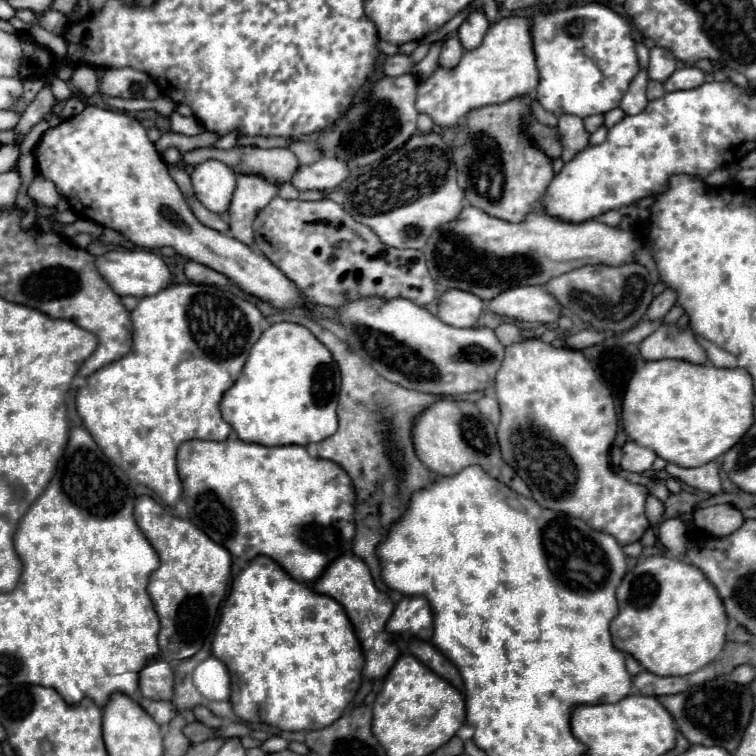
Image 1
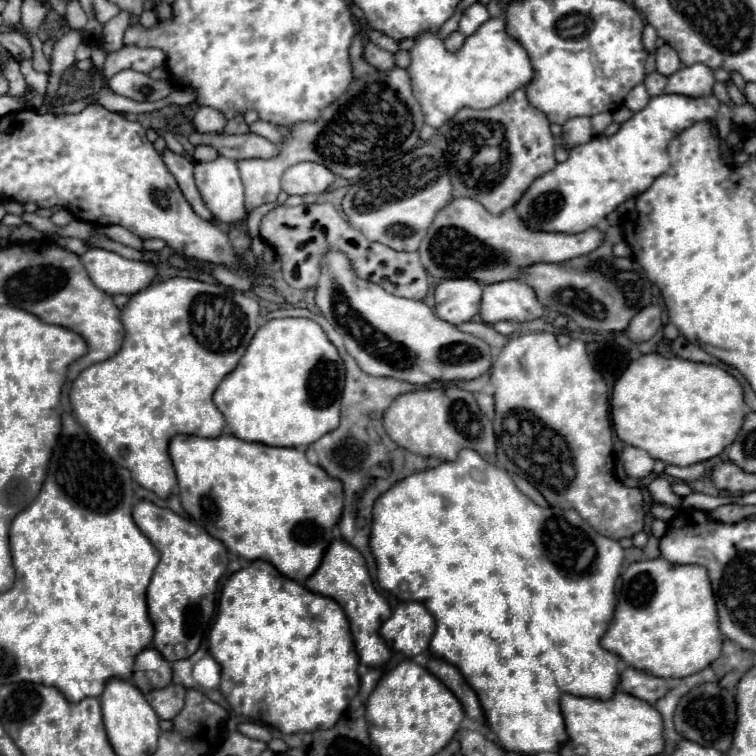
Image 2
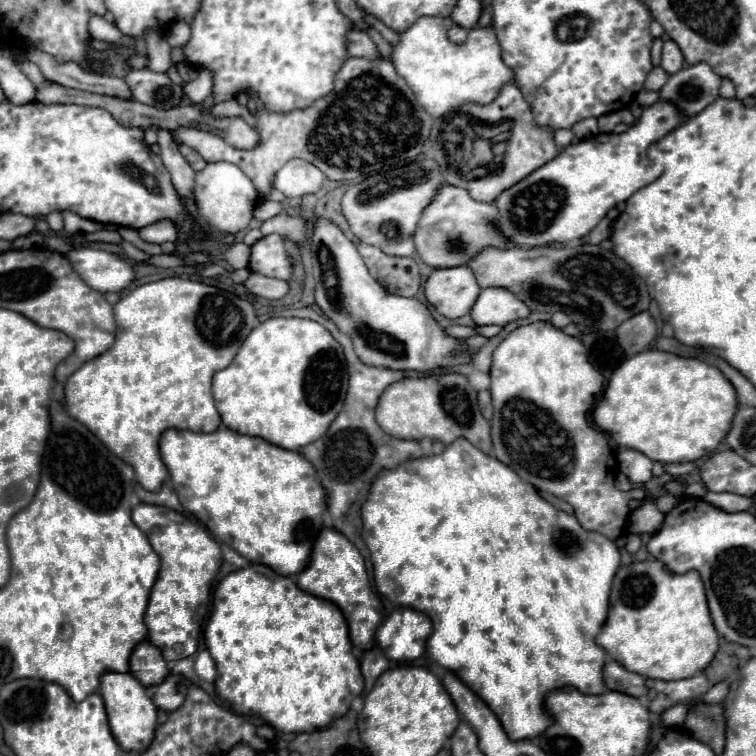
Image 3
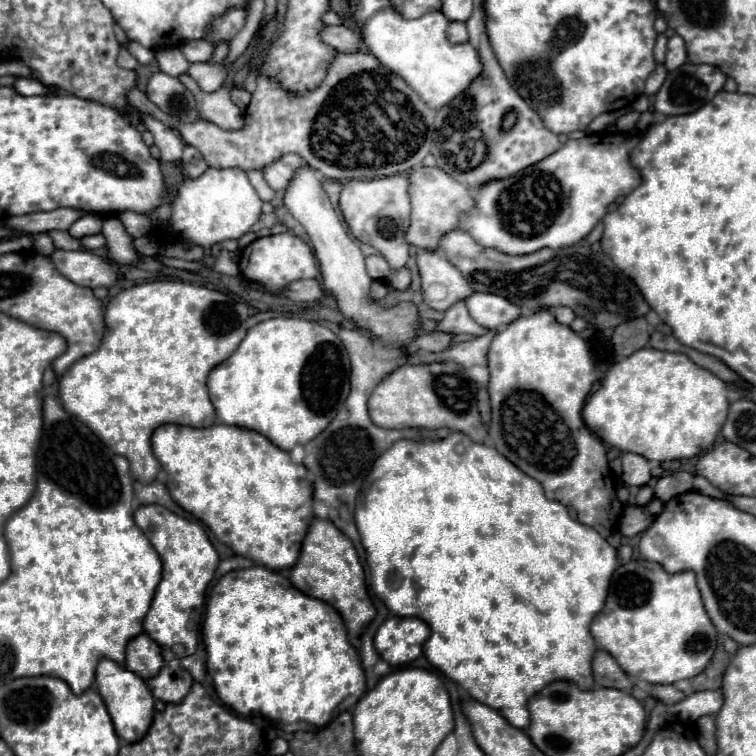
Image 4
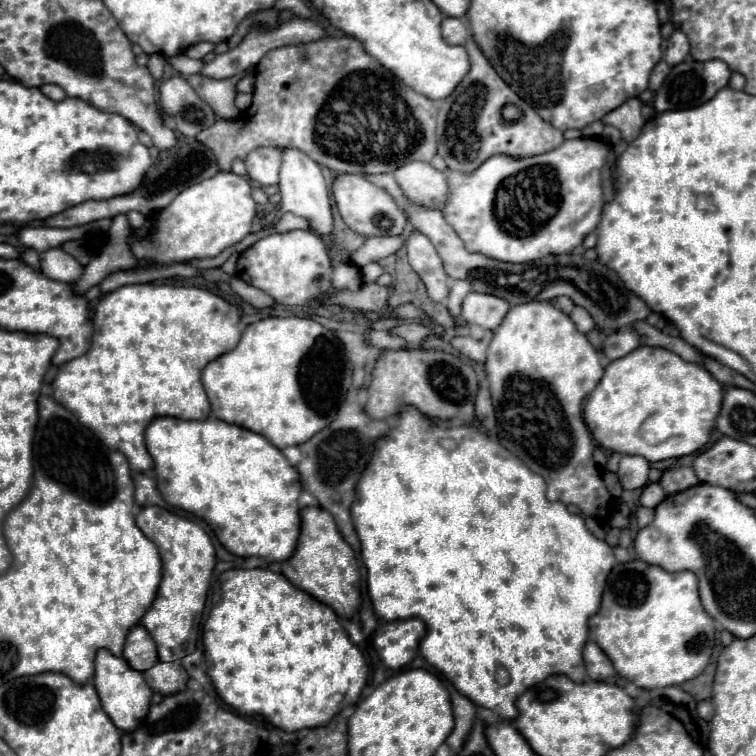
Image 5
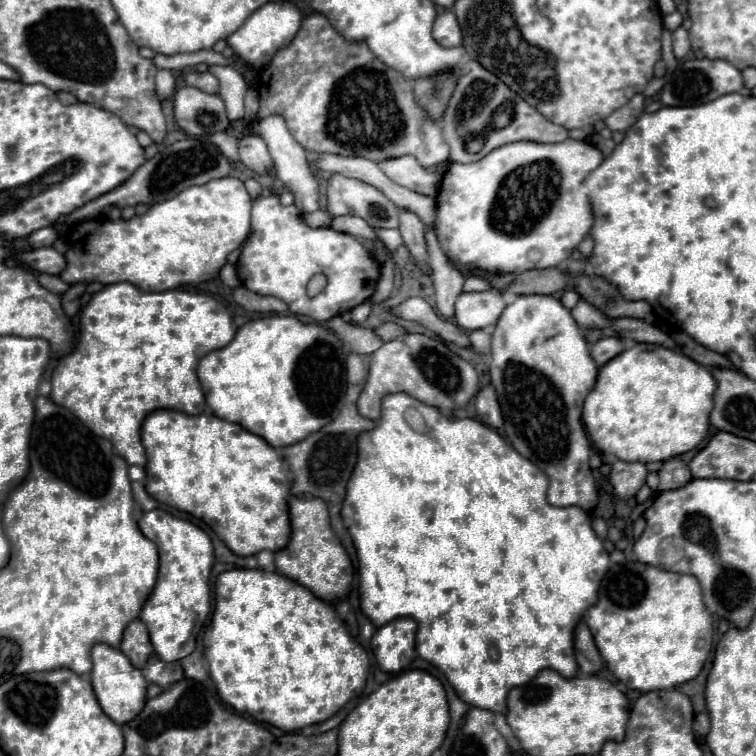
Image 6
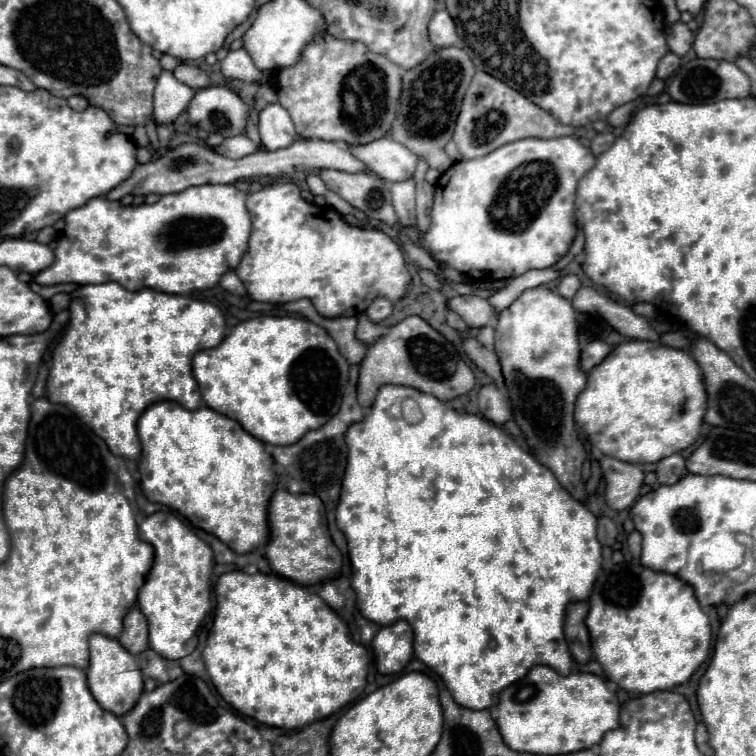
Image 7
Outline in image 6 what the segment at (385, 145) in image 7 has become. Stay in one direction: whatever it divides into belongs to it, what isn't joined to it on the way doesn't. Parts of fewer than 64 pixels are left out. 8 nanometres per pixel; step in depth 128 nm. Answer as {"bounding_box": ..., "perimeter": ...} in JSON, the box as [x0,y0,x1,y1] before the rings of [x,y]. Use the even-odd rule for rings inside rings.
{"bounding_box":[380,156,442,198],"perimeter":[[[400,156],[400,158],[392,158],[392,160],[382,160],[380,168],[396,184],[410,188],[414,192],[420,192],[424,196],[436,198],[436,194],[440,190],[442,174],[428,172],[424,166],[418,164],[418,160],[414,156]]]}

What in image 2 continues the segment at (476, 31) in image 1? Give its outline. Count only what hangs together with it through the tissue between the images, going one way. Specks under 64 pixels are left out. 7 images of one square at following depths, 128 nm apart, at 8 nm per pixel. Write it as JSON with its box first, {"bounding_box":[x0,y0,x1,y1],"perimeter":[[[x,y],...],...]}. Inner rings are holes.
{"bounding_box":[458,4,488,36],"perimeter":[[[472,4],[460,18],[460,26],[458,26],[458,32],[464,34],[464,36],[470,36],[474,34],[486,20],[488,20],[488,10],[482,6],[482,4]]]}

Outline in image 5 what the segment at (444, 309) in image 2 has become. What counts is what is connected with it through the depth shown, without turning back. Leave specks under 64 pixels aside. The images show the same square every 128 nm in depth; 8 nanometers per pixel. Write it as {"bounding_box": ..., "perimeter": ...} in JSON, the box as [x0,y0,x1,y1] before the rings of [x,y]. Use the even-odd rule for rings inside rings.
{"bounding_box":[406,230,450,302],"perimeter":[[[414,230],[406,240],[406,248],[408,248],[410,266],[426,284],[426,292],[430,300],[442,302],[450,292],[450,278],[442,266],[442,260],[434,244],[424,234]]]}

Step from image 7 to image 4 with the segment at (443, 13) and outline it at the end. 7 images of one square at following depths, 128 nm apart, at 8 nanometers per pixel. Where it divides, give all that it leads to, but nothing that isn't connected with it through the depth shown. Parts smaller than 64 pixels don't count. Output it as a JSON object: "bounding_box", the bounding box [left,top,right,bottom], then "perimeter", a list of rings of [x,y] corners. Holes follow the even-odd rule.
{"bounding_box":[448,22,468,42],"perimeter":[[[450,22],[450,26],[448,26],[448,40],[452,40],[452,42],[466,42],[468,40],[466,24],[464,22]]]}

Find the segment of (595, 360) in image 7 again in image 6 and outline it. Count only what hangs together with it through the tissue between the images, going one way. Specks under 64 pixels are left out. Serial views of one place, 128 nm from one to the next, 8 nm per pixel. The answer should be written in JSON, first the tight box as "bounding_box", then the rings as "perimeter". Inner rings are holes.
{"bounding_box":[592,336,624,366],"perimeter":[[[616,336],[610,338],[602,338],[596,344],[592,344],[592,358],[596,360],[598,366],[606,364],[608,360],[612,360],[614,356],[618,356],[624,350],[624,342]]]}

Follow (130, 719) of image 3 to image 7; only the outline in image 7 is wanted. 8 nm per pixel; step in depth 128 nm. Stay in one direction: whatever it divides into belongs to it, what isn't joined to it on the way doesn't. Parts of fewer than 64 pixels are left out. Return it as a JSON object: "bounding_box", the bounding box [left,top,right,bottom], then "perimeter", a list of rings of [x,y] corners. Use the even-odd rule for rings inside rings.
{"bounding_box":[86,634,144,718],"perimeter":[[[102,634],[90,636],[90,668],[86,670],[86,674],[88,674],[90,692],[96,698],[96,702],[106,712],[112,712],[118,718],[122,718],[126,712],[134,708],[134,704],[138,702],[144,690],[144,680],[142,680],[142,672],[138,670],[136,656],[124,650],[118,640]]]}

